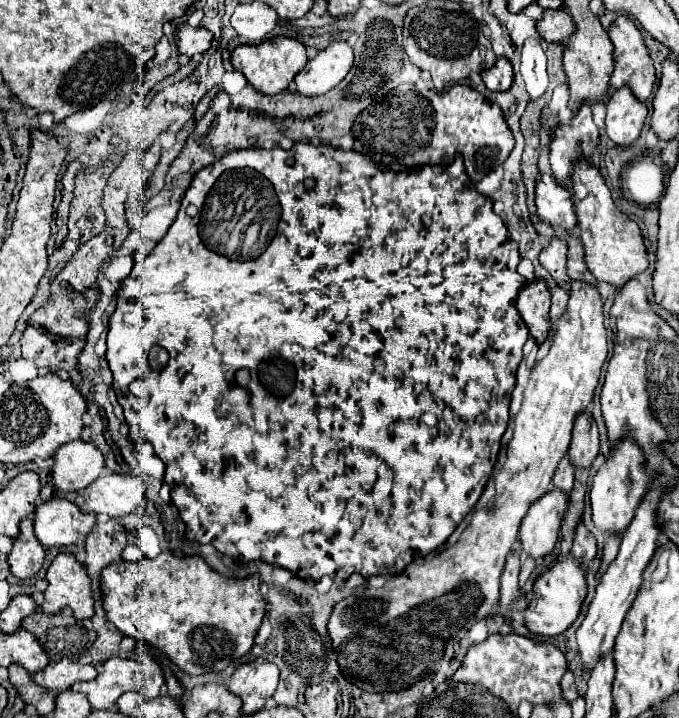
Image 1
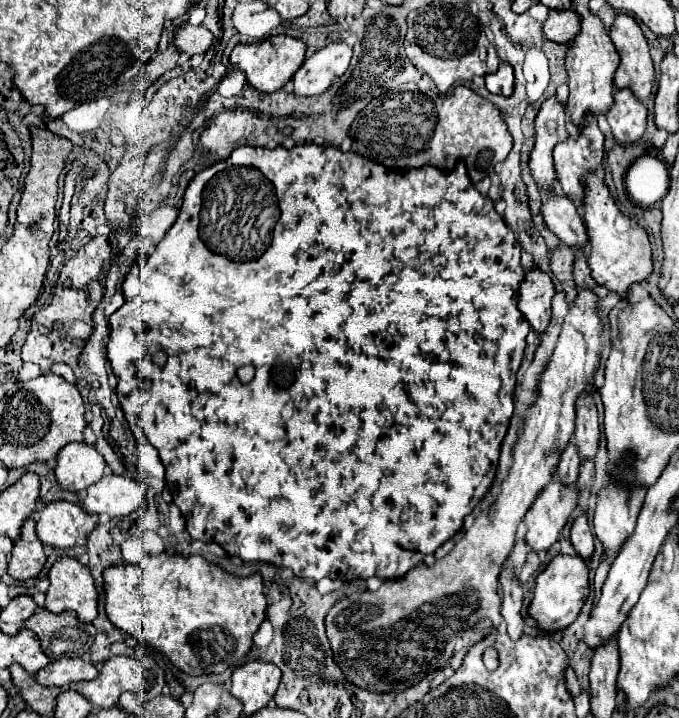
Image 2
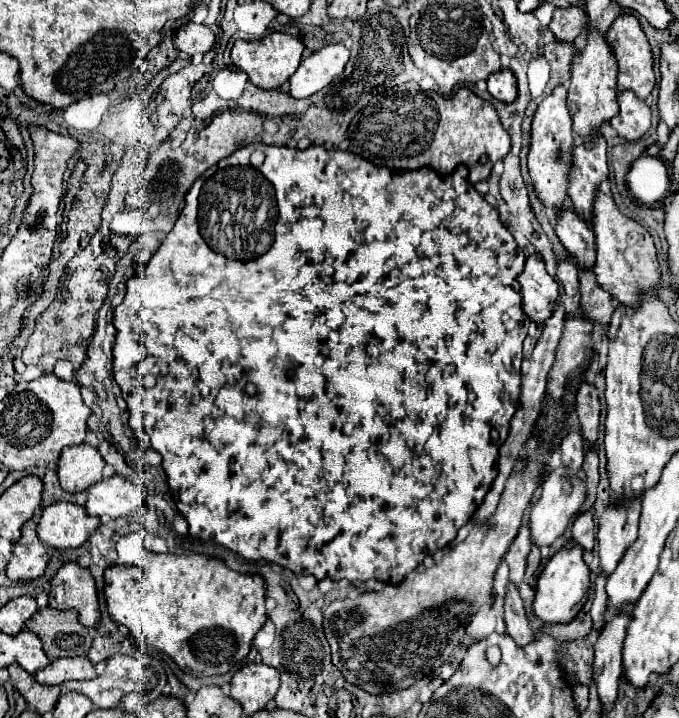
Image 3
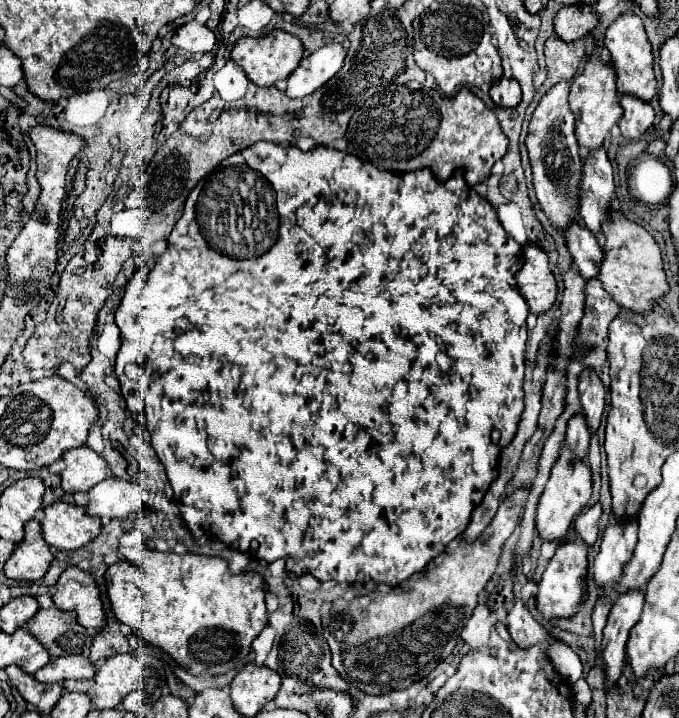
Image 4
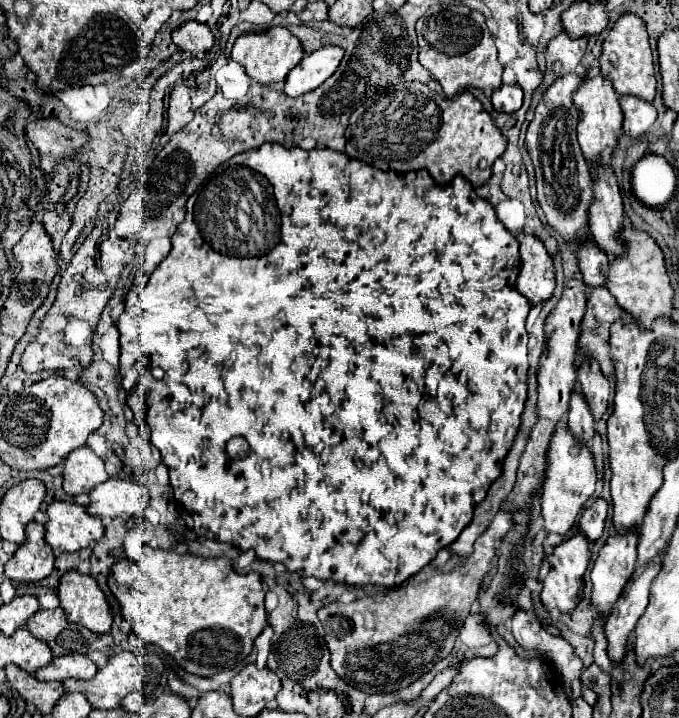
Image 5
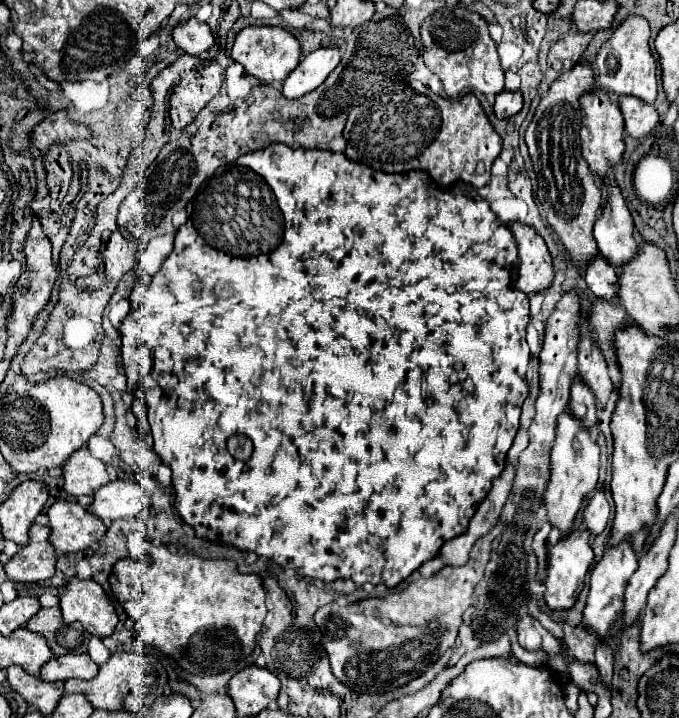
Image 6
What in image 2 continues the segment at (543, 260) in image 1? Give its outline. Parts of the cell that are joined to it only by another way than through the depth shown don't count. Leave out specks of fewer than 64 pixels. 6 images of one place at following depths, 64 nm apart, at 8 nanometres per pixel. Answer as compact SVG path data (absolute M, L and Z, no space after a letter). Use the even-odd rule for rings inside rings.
M560 244L556 250L548 254L548 258L550 258L550 270L562 284L562 290L568 296L568 304L570 304L576 296L576 284L572 280L572 248Z

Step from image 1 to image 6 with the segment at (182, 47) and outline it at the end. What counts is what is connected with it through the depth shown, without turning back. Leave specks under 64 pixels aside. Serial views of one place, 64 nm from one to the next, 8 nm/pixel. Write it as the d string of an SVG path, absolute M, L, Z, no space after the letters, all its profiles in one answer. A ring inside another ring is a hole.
M190 18L178 24L172 30L172 38L178 48L182 48L186 54L192 54L192 56L206 52L214 44L214 34L210 26L198 22L196 18Z

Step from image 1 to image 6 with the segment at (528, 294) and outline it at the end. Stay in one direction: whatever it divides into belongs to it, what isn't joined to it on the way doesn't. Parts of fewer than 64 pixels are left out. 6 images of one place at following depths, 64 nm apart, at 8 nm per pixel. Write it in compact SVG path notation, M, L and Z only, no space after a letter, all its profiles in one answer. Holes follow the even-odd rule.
M510 224L510 230L518 242L520 254L516 288L524 294L548 290L554 280L554 266L546 242L534 228L528 228L524 224Z

